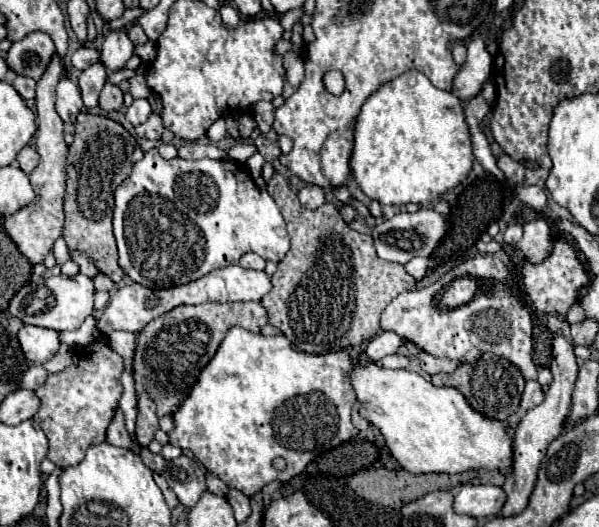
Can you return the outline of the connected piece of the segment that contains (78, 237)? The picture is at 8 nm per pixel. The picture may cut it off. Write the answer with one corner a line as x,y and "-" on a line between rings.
81,111
75,123
75,141
69,145
69,171
65,191
65,231
63,237
69,249
87,253
95,261
99,273
107,275
113,283
123,279
123,271
117,265
117,245
111,231
113,217
113,193
117,185
129,175
135,161
143,157
135,137
117,121
101,115

